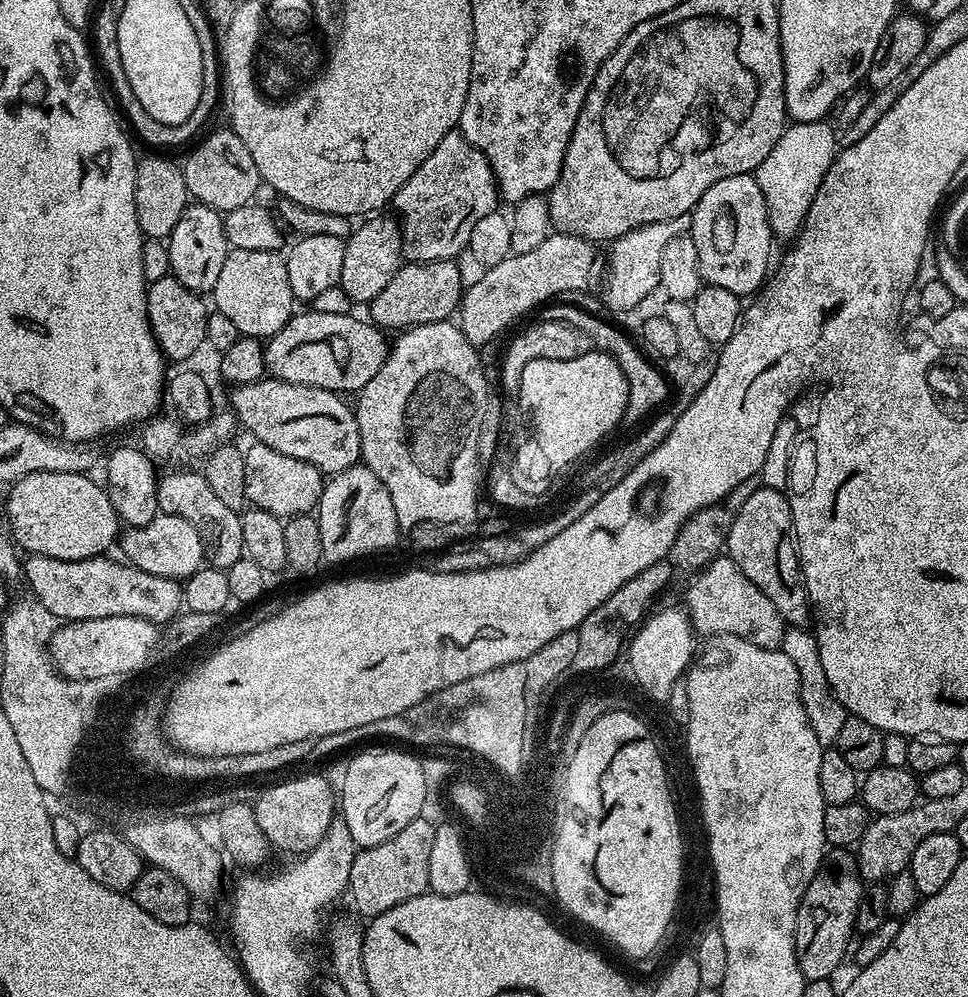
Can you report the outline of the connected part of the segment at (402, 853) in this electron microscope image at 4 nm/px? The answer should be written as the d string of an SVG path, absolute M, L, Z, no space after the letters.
M427 815L415 816L394 838L378 846L361 848L353 855L347 891L352 892L352 904L364 915L371 918L386 914L394 906L429 891L430 850L434 846L436 824L427 820Z

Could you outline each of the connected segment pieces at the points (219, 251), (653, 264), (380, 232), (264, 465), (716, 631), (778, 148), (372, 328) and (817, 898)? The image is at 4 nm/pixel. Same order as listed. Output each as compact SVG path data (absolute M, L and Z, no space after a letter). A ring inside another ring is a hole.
M189 203L166 243L170 254L171 275L176 276L178 282L182 282L182 286L186 286L191 292L211 293L230 251L224 233L223 215L205 204Z
M691 215L670 218L666 222L654 222L641 228L635 228L625 236L620 236L617 240L611 241L608 252L608 268L606 264L606 275L604 280L604 300L612 308L617 308L620 312L628 312L631 308L636 308L652 291L660 288L660 267L662 266L662 250L666 250L674 238L691 233L692 217Z
M376 214L365 219L360 229L353 231L347 237L344 249L346 258L342 258L342 270L340 271L340 287L348 295L349 301L353 305L371 305L378 294L382 294L382 289L390 278L400 269L402 257L404 256L404 243L400 237L399 219L391 215ZM356 232L356 233L355 233Z
M253 443L251 447L244 452L247 503L251 507L281 518L291 518L311 513L319 505L326 483L325 473L319 472L310 462L278 454L278 450L270 450L265 444Z
M727 554L716 557L703 571L691 577L692 585L682 601L688 613L693 629L704 638L713 636L737 636L746 642L754 642L754 646L779 649L786 631L782 614L774 610L774 602L762 594L742 570L738 570L735 562Z
M824 120L789 123L782 138L774 142L774 150L756 167L754 175L766 198L768 221L777 237L795 237L804 227L806 214L816 201L818 186L822 186L838 155L837 135L837 129Z
M305 310L305 312L297 311L292 319L288 321L288 324L282 330L278 330L278 334L267 337L264 344L264 367L267 375L278 380L285 380L291 384L318 386L337 394L349 394L348 392L352 392L352 394L359 393L360 389L366 386L366 382L370 382L370 378L374 378L374 374L378 374L378 370L382 370L390 347L389 341L387 339L384 341L385 333L367 319L364 320L359 320L355 314L322 314L321 312L313 312L311 310Z
M844 850L835 855L812 879L798 910L796 957L805 981L835 977L836 967L843 962L847 952L849 955L852 936L856 932L858 906L866 891L865 881L861 880L860 870L856 867L855 855Z

